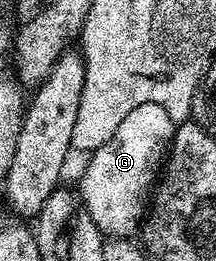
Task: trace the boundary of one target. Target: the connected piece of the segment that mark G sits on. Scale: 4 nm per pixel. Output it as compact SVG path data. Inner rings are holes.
M141 103L141 107L133 107L133 111L117 123L113 139L88 156L91 158L83 169L77 196L93 223L97 223L99 230L108 238L131 237L134 229L136 232L140 228L176 128L176 122L169 119L169 111L165 111L165 107L157 103Z

